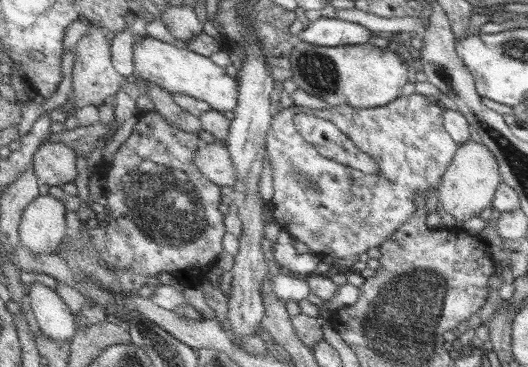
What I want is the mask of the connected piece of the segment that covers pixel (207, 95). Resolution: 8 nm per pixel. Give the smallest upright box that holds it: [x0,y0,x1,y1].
[135,37,240,114]

